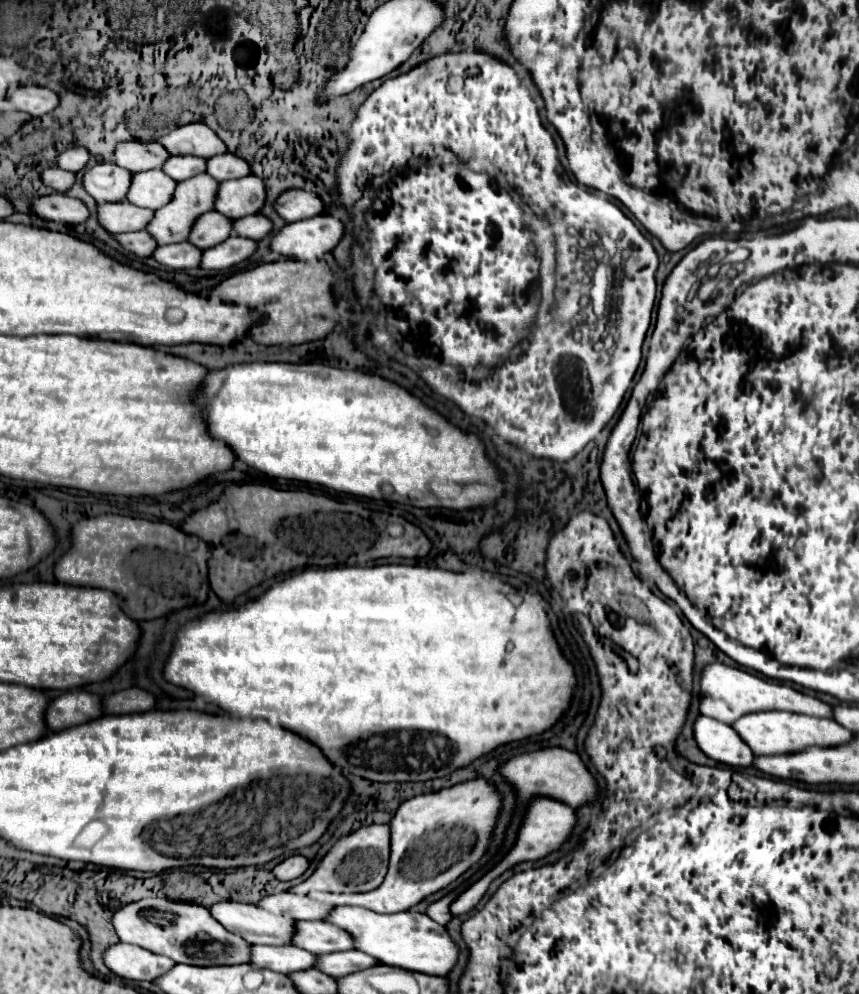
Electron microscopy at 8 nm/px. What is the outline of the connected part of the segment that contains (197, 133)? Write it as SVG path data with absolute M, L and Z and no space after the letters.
M194 122L194 124L180 126L180 128L172 130L168 136L160 138L158 142L164 144L164 148L168 148L168 152L174 154L174 156L192 154L192 156L212 158L216 154L228 152L226 144L204 122Z

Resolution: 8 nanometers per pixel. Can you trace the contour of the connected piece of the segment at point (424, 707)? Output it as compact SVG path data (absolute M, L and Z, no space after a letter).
M351 566L351 568L306 568L300 572L294 573L282 579L282 582L276 582L268 592L264 592L258 600L254 602L248 602L246 606L238 608L238 610L228 610L228 612L210 612L206 614L204 618L200 620L194 620L194 622L188 622L180 632L178 632L178 638L174 642L174 650L172 650L172 656L168 660L168 666L164 668L164 676L168 682L176 684L176 686L184 686L188 690L192 690L200 700L204 702L212 702L212 704L218 704L222 710L226 712L232 712L240 718L264 718L268 720L270 724L274 726L282 726L282 728L288 728L292 732L298 732L300 736L308 738L310 742L314 742L318 748L322 748L324 754L328 754L328 760L338 768L338 770L344 770L344 772L350 772L350 774L356 774L356 776L362 776L362 778L368 778L372 782L426 782L426 780L434 780L434 778L442 778L442 776L448 776L452 774L454 770L458 768L466 768L468 764L472 764L476 758L480 756L486 756L488 752L492 752L494 748L502 746L502 744L510 744L510 742L518 742L518 740L524 740L524 738L530 738L530 736L536 736L536 734L542 734L546 730L550 730L564 714L566 710L570 708L570 702L572 702L572 696L574 696L574 688L576 688L576 674L574 674L574 666L564 658L556 638L554 638L554 630L550 626L550 620L544 612L544 608L540 606L540 602L532 596L524 596L524 600L520 604L512 602L512 594L516 596L518 592L512 592L514 588L508 584L508 582L502 582L498 580L496 576L490 576L486 572L476 572L476 574L470 574L470 572L464 572L464 574L456 574L456 572L446 572L446 570L437 568L435 566Z

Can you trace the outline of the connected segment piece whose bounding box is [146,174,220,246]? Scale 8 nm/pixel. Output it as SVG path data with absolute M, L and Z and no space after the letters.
M200 174L200 176L194 176L190 180L184 180L176 186L176 192L174 192L174 198L172 202L168 202L164 208L156 210L156 216L152 220L152 224L148 224L148 232L152 232L154 240L164 246L164 244L174 244L174 242L184 242L188 240L188 234L192 230L192 222L196 222L196 216L202 216L210 210L214 210L214 202L216 202L216 192L218 192L218 186L220 182L214 180L212 176L208 174Z

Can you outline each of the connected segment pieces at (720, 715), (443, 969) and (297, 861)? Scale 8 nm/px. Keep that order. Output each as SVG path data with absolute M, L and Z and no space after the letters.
M720 662L708 664L704 668L702 678L700 678L700 692L702 692L700 712L704 716L716 718L716 720L726 722L726 724L734 724L744 714L766 712L766 710L786 710L786 712L798 712L798 714L808 714L808 716L834 718L832 706L814 698L814 696L802 694L802 692L798 692L798 690L794 690L786 684L778 684L778 682L772 682L772 680L766 680L766 678L760 678L760 676L754 676L746 670L732 668L732 666L720 664Z
M338 906L328 922L344 928L346 932L352 932L356 940L356 948L362 952L368 952L370 956L378 958L382 964L422 972L422 974L434 974L434 976L448 976L448 972L458 962L458 946L450 938L448 930L434 922L428 914L406 910L396 914L378 914L362 906Z
M296 854L296 856L290 856L290 858L286 858L284 862L280 862L280 864L274 868L274 876L276 876L278 880L282 880L282 882L286 882L286 880L296 880L296 878L300 878L300 876L308 870L308 866L310 866L310 862L308 862L304 856Z

